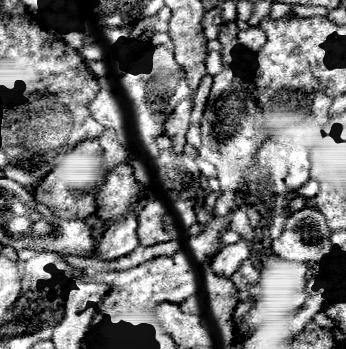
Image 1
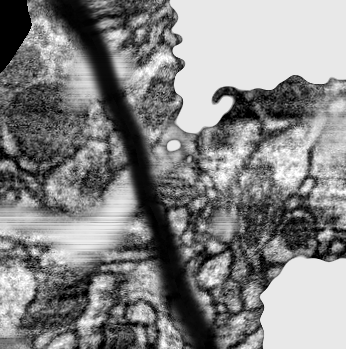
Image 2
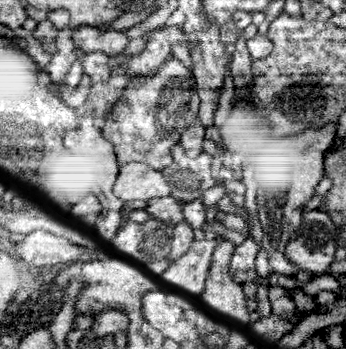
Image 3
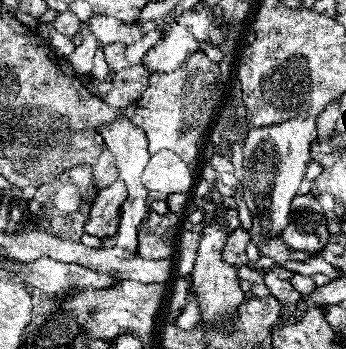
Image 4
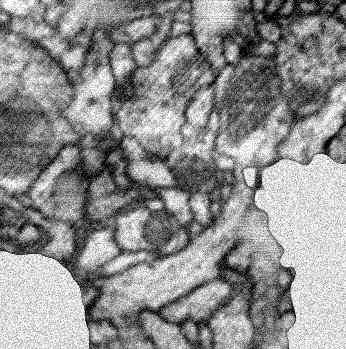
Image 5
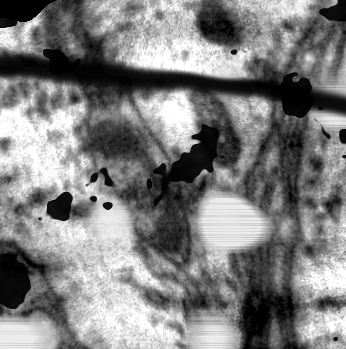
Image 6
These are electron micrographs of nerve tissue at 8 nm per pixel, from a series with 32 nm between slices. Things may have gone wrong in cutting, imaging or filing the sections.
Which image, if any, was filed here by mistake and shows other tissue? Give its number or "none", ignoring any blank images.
6

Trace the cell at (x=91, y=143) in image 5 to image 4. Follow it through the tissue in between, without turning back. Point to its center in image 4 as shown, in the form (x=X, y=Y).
(x=105, y=173)

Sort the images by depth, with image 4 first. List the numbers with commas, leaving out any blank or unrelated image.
4, 3, 2, 1, 5

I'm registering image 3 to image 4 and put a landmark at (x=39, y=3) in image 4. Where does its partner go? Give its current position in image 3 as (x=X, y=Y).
(x=17, y=13)

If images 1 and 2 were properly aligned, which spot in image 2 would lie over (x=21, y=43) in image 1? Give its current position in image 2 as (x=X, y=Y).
(x=48, y=36)

